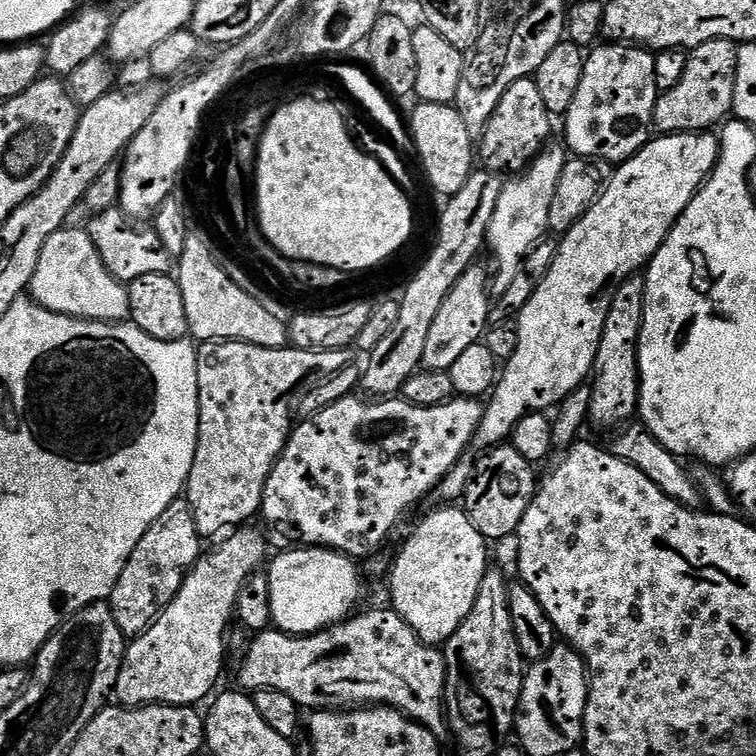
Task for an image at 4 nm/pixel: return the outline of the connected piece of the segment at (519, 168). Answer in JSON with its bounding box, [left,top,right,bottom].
[478,79,553,174]

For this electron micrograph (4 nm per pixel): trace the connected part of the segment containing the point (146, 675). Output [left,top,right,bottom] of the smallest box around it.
[114,526,270,708]

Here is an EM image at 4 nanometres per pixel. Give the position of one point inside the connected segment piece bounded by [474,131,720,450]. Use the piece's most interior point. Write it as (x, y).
(559, 329)

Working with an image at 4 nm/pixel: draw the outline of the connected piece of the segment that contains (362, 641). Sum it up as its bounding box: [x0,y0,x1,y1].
[239,607,446,738]

